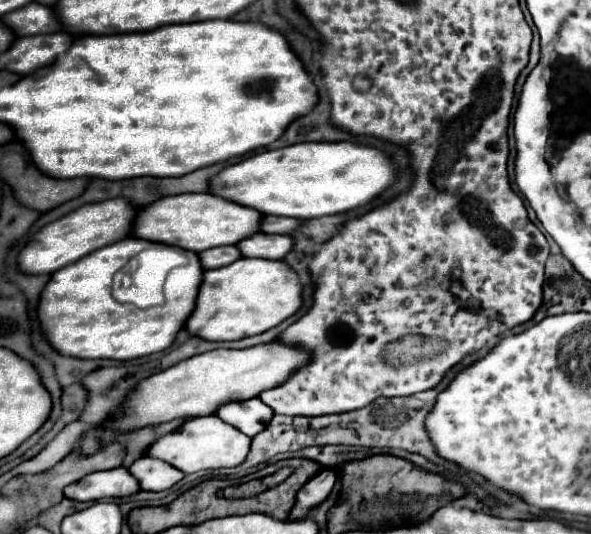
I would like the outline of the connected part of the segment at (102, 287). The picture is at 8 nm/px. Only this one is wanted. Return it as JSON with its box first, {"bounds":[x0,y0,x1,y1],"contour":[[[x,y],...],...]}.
{"bounds":[36,238,202,362],"contour":[[[124,238],[120,242],[114,242],[112,246],[104,246],[96,252],[88,254],[86,258],[80,258],[80,262],[74,262],[72,266],[66,266],[50,276],[48,284],[40,292],[36,312],[38,312],[38,322],[40,322],[40,330],[42,330],[44,338],[60,356],[72,356],[72,358],[84,358],[84,360],[120,360],[120,362],[126,362],[126,360],[142,358],[142,356],[148,356],[154,352],[162,352],[174,342],[178,330],[184,328],[184,318],[188,318],[188,314],[192,314],[192,306],[196,304],[196,286],[200,286],[200,278],[202,278],[202,266],[200,266],[198,254],[188,254],[190,262],[186,266],[176,268],[172,274],[168,274],[168,280],[164,282],[164,288],[162,288],[162,292],[164,292],[162,306],[140,310],[132,304],[116,302],[112,298],[112,292],[110,292],[112,276],[132,256],[136,256],[138,252],[142,252],[150,246],[156,246],[156,244],[144,242],[138,238]]]}

